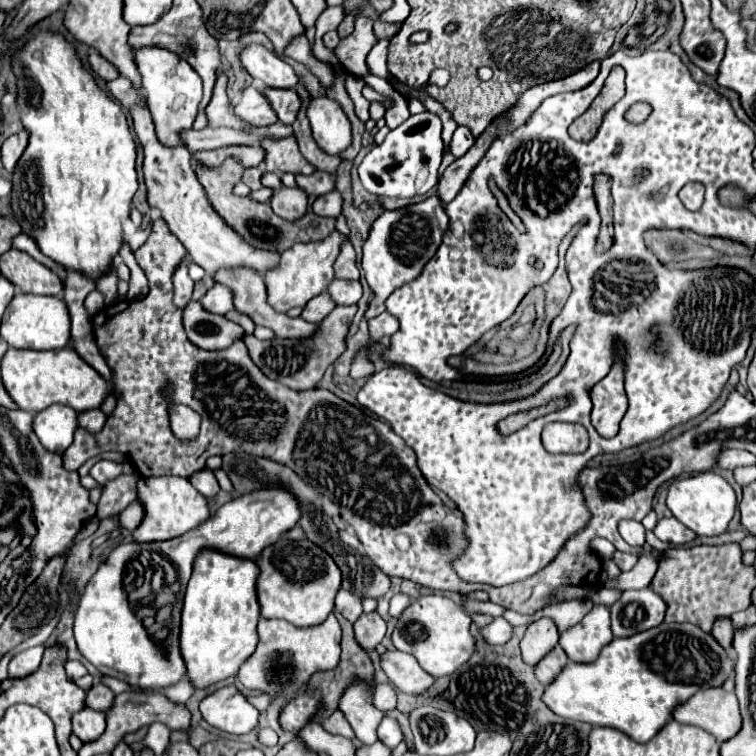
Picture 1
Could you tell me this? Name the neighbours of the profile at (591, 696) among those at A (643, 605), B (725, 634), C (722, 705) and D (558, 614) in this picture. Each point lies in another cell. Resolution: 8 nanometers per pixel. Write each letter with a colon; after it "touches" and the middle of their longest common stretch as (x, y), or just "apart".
A: touches (639, 632)
B: touches (718, 642)
C: touches (692, 696)
D: apart

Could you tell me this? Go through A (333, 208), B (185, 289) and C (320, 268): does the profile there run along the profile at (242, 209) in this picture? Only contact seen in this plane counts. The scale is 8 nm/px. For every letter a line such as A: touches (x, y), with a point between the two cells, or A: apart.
A: touches (322, 215)
B: apart
C: touches (309, 241)

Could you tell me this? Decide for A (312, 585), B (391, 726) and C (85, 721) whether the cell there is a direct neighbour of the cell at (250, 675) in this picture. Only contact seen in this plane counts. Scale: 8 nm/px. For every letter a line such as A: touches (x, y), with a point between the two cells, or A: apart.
A: touches (294, 624)
B: apart
C: apart

